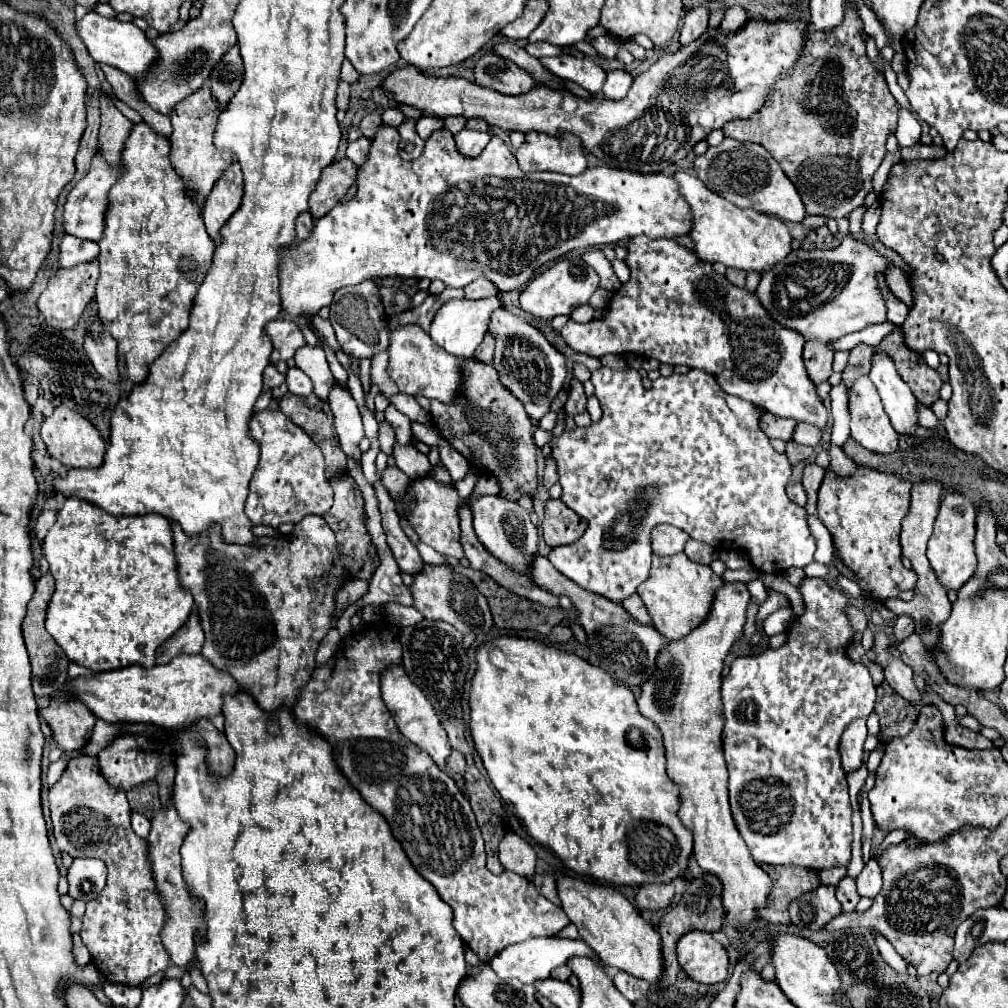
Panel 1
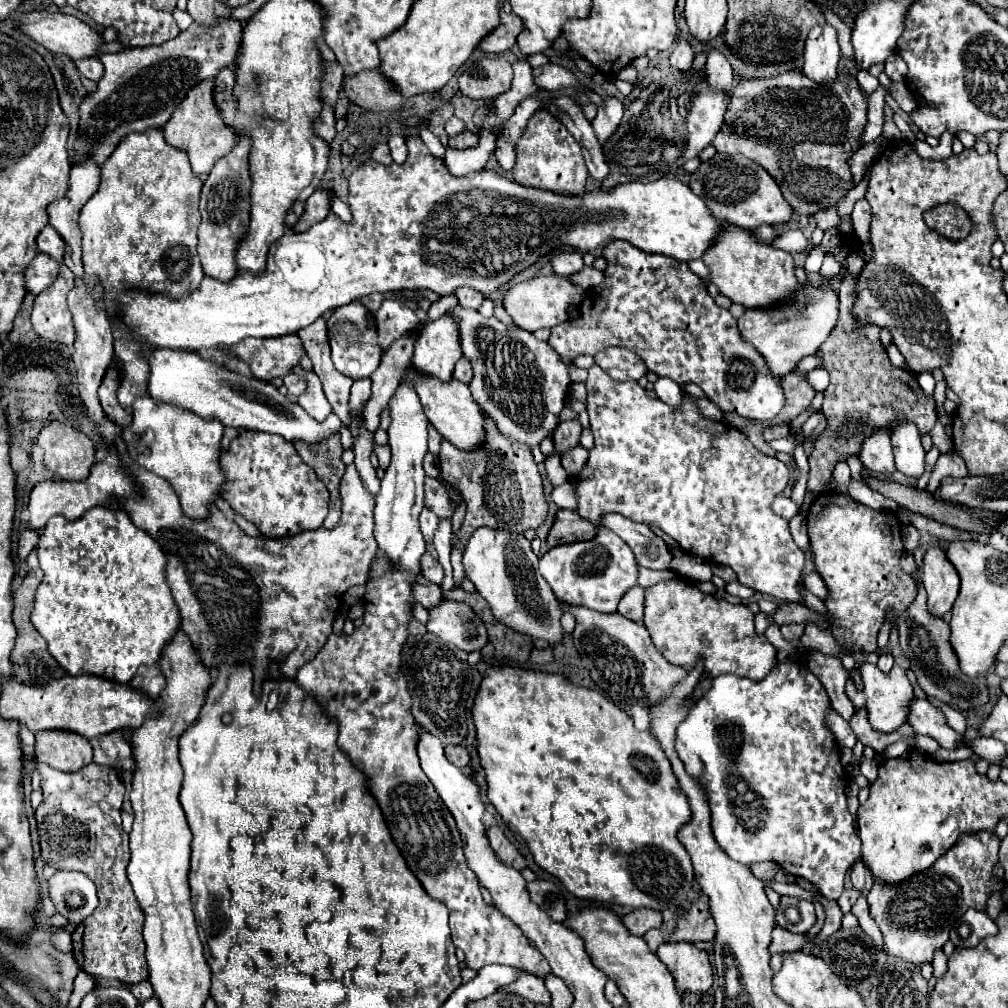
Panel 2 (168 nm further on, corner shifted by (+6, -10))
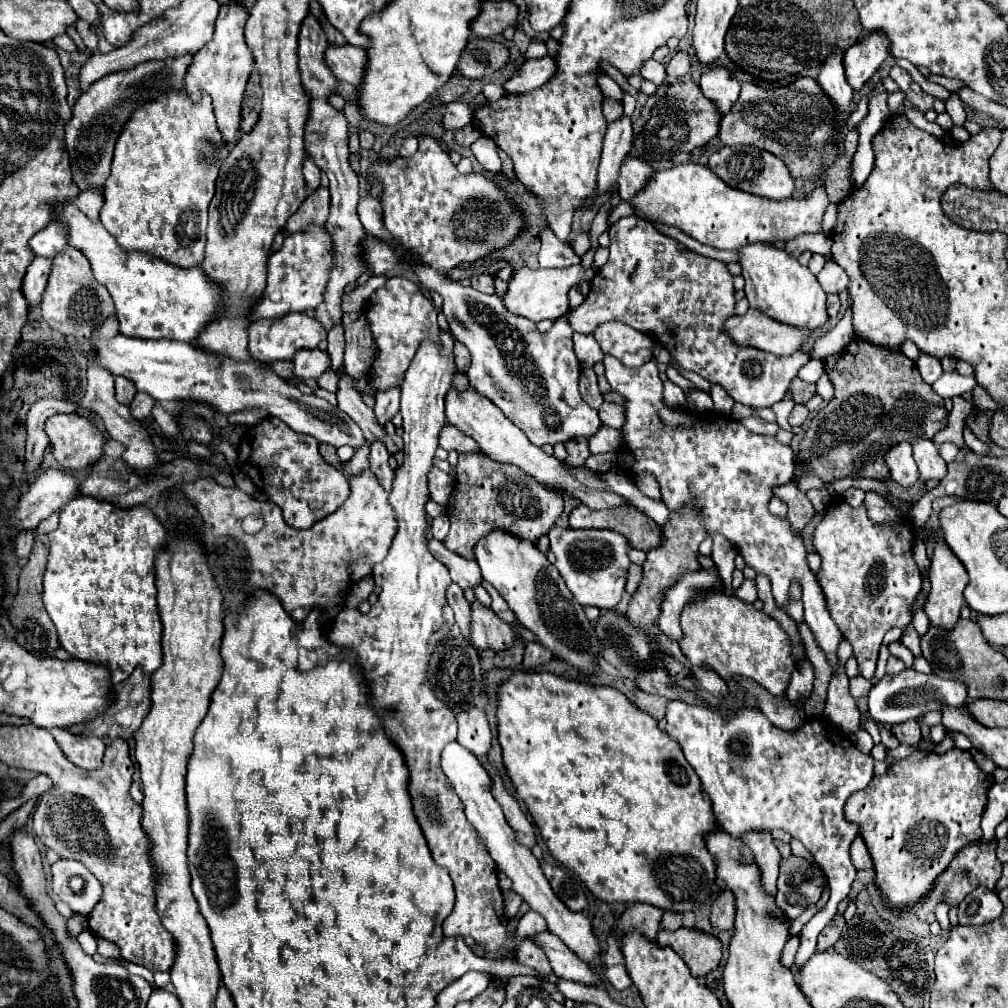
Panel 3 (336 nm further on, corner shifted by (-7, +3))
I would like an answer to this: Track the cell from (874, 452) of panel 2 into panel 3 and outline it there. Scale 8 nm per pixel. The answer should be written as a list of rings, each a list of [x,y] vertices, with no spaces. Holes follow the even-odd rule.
[[[897,443],[885,453],[885,463],[891,471],[893,481],[897,481],[903,487],[911,487],[919,479],[919,471],[913,459],[913,451],[909,443]]]

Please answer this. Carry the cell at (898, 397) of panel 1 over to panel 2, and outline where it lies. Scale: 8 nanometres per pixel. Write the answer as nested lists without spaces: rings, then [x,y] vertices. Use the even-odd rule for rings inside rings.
[[[896,424],[892,428],[892,446],[896,456],[896,470],[908,478],[920,478],[924,474],[924,448],[914,424]]]

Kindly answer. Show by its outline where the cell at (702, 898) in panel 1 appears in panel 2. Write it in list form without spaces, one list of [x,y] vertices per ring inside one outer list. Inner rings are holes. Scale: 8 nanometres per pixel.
[[[700,896],[684,912],[684,918],[678,920],[670,940],[688,940],[688,942],[710,942],[716,936],[716,924],[708,908],[708,896]]]

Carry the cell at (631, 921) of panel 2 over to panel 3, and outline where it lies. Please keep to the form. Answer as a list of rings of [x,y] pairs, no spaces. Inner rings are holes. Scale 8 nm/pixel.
[[[633,903],[627,907],[621,921],[617,923],[619,927],[617,939],[625,935],[627,931],[639,931],[647,939],[655,939],[661,927],[661,917],[663,917],[663,909],[647,905],[647,903]]]

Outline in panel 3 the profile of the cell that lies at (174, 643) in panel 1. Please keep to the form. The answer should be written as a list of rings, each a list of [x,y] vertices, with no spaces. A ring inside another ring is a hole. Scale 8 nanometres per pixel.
[[[137,667],[127,681],[113,685],[113,693],[115,693],[115,703],[105,711],[105,715],[99,715],[91,723],[73,725],[71,731],[77,733],[77,735],[91,735],[91,733],[85,733],[83,729],[93,729],[93,735],[103,739],[105,745],[113,743],[113,739],[123,739],[123,741],[133,739],[135,731],[141,727],[141,723],[143,723],[143,719],[145,719],[145,715],[149,713],[149,707],[151,707],[151,675],[145,675],[141,671],[141,667]]]

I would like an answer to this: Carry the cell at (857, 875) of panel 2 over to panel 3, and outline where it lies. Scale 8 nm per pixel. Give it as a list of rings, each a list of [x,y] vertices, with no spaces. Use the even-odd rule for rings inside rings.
[[[857,837],[851,845],[851,859],[853,859],[853,865],[857,869],[873,869],[873,861],[871,861],[871,855],[867,851],[867,845],[861,837]]]

